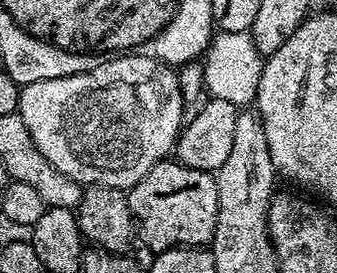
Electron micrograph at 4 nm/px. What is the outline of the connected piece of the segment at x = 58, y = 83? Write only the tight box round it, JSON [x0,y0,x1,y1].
[16,53,186,189]

